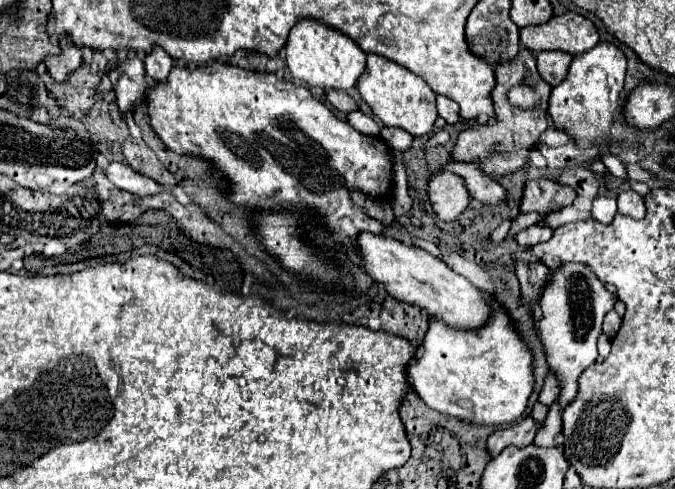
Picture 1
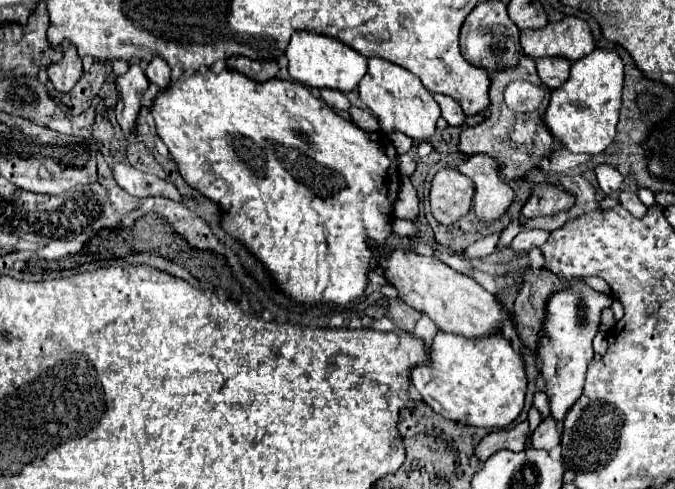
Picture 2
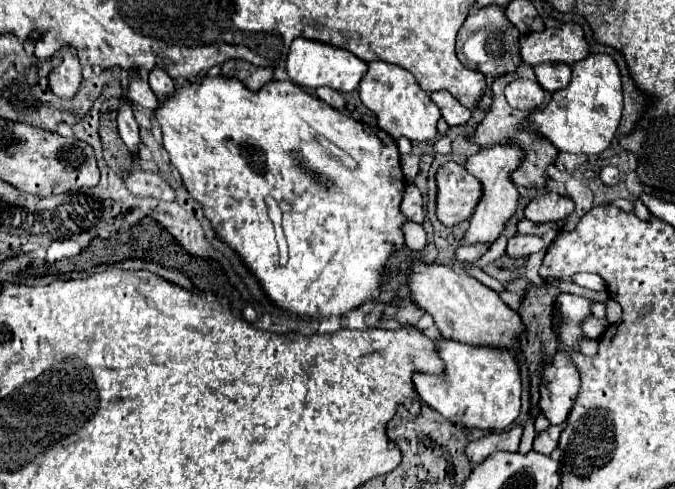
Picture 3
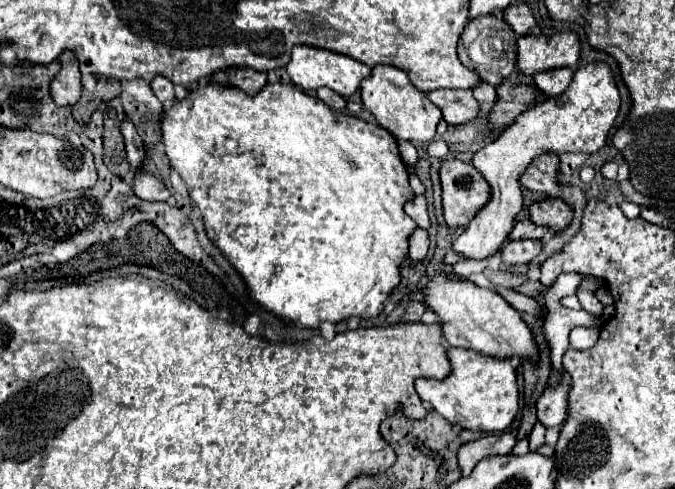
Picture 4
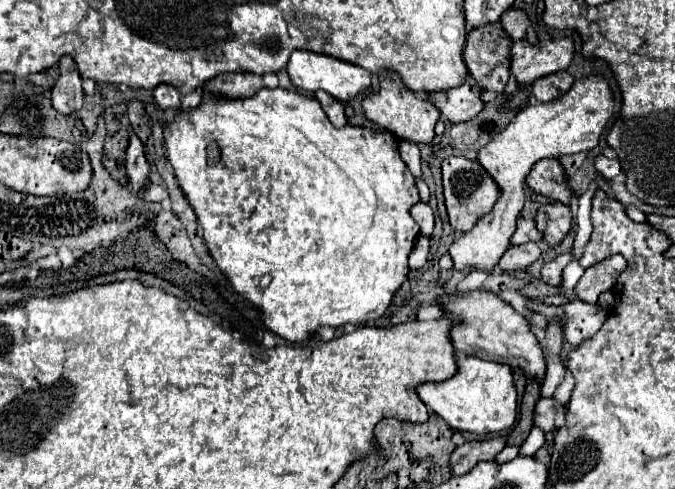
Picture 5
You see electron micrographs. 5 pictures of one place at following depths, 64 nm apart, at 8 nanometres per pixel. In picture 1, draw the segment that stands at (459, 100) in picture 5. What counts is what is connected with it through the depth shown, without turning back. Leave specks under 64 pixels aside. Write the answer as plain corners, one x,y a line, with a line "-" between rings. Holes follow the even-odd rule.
437,95
436,106
438,106
438,116
442,116
448,124
458,122
458,104
456,102
452,102
450,98
444,98
442,95

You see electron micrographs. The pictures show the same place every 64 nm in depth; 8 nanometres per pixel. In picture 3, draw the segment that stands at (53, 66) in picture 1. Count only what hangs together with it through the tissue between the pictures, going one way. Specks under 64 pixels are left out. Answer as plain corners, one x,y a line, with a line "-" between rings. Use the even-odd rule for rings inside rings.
64,46
60,50
60,56
62,56
62,64
48,74
50,88
60,98
72,98
82,82
82,66
72,46

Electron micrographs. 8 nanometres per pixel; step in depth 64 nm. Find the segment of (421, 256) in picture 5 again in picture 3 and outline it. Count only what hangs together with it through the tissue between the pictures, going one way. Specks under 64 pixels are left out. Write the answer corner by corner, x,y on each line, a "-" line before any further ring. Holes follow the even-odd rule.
406,222
402,226
402,232
404,232
406,244
408,244
410,250
424,250
424,246
426,246
426,232
424,232
422,224

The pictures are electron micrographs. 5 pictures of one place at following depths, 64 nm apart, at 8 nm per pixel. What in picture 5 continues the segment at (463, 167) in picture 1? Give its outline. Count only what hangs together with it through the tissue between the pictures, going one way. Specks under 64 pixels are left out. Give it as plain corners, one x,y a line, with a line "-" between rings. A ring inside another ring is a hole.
592,74
588,78
580,78
572,84
572,88
548,102
548,104
528,104
522,108
510,124
478,152
480,166
496,180
500,188
500,200
492,208
488,216
482,216
468,234
456,238
450,246
450,256
458,270
466,266
476,266
478,270
490,272
500,256
506,252
510,244
510,236
514,234
516,220
524,206
524,178
542,158
560,158
564,154
590,152
598,146
600,136
614,114
614,94
608,80
602,74

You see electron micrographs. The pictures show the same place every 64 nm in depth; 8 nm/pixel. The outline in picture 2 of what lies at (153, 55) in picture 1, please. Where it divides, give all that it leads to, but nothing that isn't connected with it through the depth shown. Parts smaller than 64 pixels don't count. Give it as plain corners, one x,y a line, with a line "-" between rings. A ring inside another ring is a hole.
154,56
146,66
146,78
158,88
166,88
170,84
170,72
172,70
168,68
168,64
164,64
162,56

